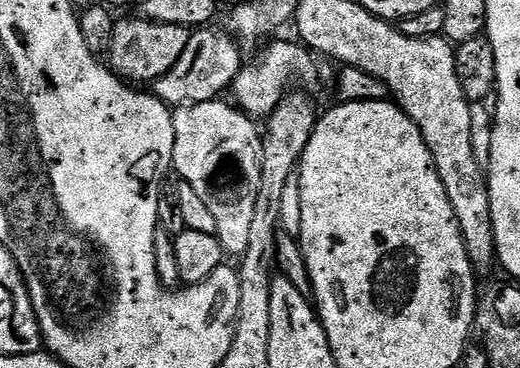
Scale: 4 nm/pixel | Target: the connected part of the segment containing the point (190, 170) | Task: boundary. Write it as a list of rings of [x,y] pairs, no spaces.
[[[215,99],[205,101],[204,103],[196,103],[195,105],[180,105],[173,110],[174,114],[174,164],[173,172],[179,174],[177,176],[188,183],[188,187],[192,187],[192,191],[196,191],[196,195],[200,195],[200,200],[208,207],[208,212],[216,219],[216,236],[218,242],[222,244],[223,254],[234,256],[234,259],[241,258],[243,253],[248,251],[248,234],[252,228],[252,218],[256,211],[256,195],[260,195],[260,163],[262,162],[262,133],[260,132],[253,120],[247,117],[241,109],[233,104],[227,103],[225,100]]]

